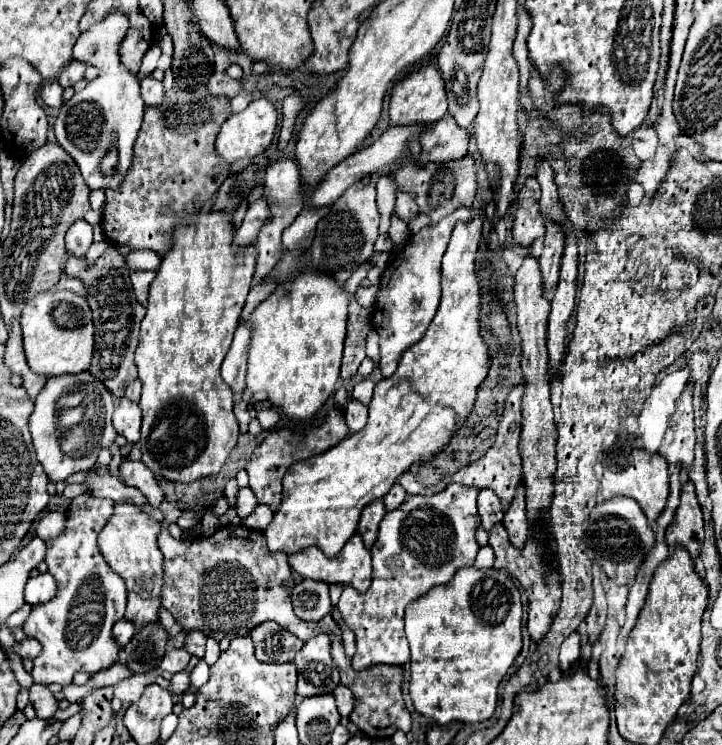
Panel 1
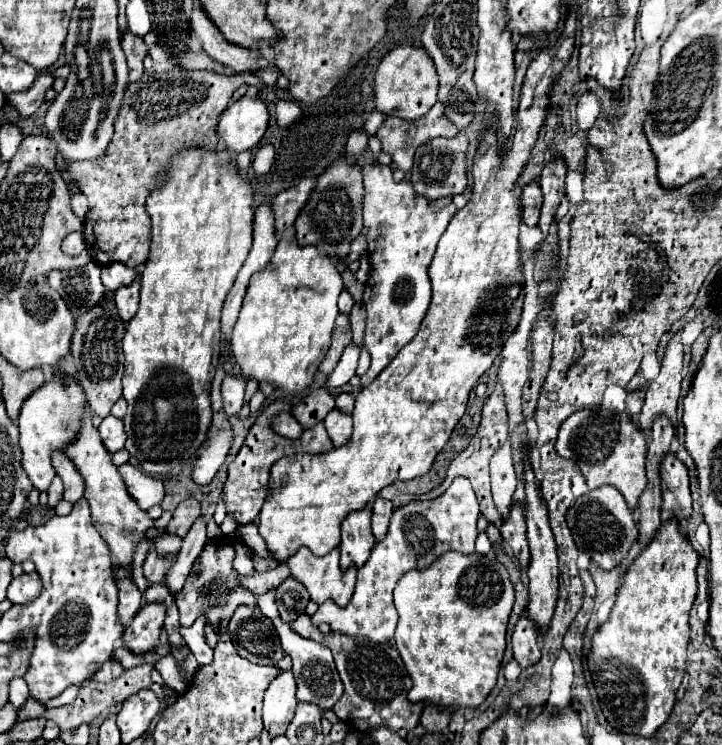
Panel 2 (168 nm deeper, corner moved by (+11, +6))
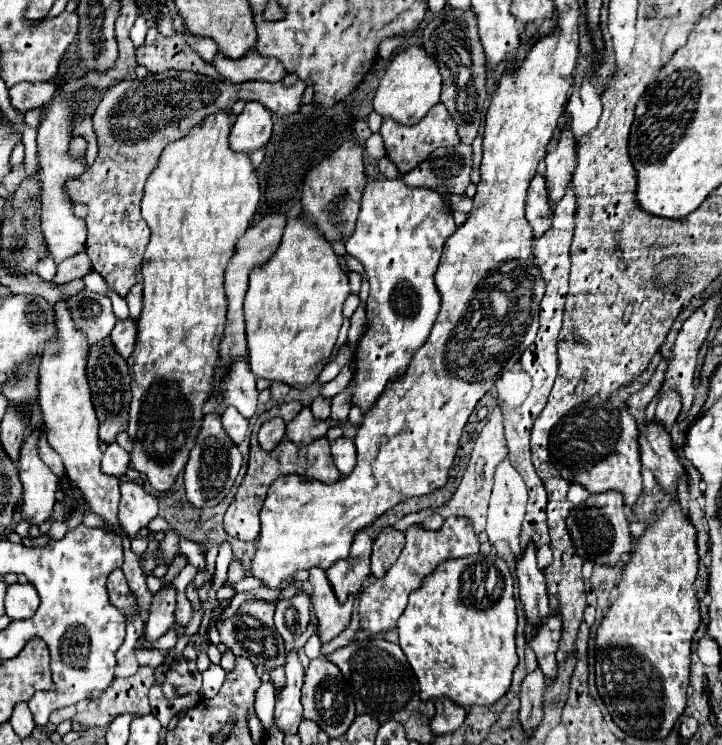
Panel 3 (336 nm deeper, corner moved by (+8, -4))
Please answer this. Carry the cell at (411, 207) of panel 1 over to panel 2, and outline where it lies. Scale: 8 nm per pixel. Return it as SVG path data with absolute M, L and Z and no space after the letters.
M366 164L364 178L364 234L368 242L368 260L372 274L364 288L366 332L364 348L370 352L372 364L360 378L368 386L380 370L416 336L422 318L430 306L432 288L428 266L432 262L436 244L444 234L448 222L456 214L456 206L448 204L440 210L430 208L428 198L420 198L408 180L396 182L390 166Z

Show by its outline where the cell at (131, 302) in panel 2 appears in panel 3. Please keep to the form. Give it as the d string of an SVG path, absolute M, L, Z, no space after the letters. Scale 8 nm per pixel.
M133 318L117 320L117 324L111 332L111 340L123 358L131 356L133 346L135 346L135 336L137 336L137 322Z

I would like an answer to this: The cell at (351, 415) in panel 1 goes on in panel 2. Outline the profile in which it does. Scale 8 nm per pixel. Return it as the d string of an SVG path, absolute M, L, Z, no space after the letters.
M332 410L328 414L328 418L324 418L324 426L328 430L328 436L330 436L334 448L344 446L348 442L348 438L352 436L352 418L338 410Z

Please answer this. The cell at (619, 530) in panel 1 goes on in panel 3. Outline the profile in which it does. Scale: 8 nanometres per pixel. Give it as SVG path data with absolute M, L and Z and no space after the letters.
M613 490L591 494L583 504L575 506L567 516L567 530L579 556L593 564L615 566L621 562L621 556L629 554L633 548L633 536L629 532L629 522L623 512L623 496Z

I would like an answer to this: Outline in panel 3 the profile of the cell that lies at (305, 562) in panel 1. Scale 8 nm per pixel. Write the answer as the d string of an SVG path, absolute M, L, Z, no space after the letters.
M311 568L309 570L309 582L313 584L311 604L313 612L319 620L319 638L321 642L329 642L335 638L343 628L347 628L351 620L351 608L353 608L353 596L347 598L347 602L339 602L323 568Z

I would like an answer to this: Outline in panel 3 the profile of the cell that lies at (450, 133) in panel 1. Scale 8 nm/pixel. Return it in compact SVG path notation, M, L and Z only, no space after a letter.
M443 104L433 106L427 112L427 116L419 124L413 124L413 126L401 126L399 122L395 122L391 118L385 118L383 124L381 124L379 134L383 136L387 158L391 162L395 162L395 166L399 168L401 174L407 174L411 168L421 164L427 158L427 154L431 154L435 148L439 148L439 146L455 146L455 144L461 142L459 134L457 134L457 124L453 122L451 114L447 112L447 108Z

